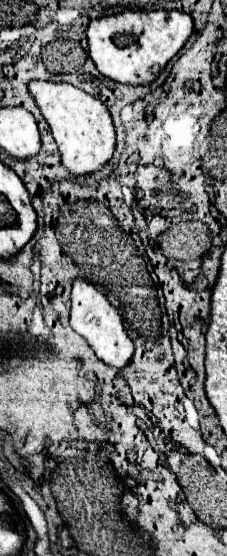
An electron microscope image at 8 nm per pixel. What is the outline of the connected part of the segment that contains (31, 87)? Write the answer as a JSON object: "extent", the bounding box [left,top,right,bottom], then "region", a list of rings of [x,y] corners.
{"extent":[28,81,116,175],"region":[[[28,81],[28,93],[34,97],[44,121],[50,125],[50,133],[62,153],[62,163],[70,173],[86,175],[98,171],[106,165],[106,161],[112,159],[116,133],[112,117],[100,99],[70,83],[52,81]]]}

